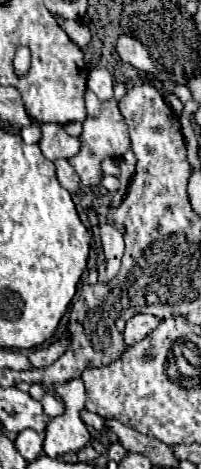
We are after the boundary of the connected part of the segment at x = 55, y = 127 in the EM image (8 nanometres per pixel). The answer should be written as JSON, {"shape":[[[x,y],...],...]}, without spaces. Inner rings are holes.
{"shape":[[[38,122],[40,130],[44,130],[42,134],[42,140],[40,140],[40,150],[44,150],[44,156],[48,160],[58,160],[58,158],[72,158],[80,152],[80,138],[78,136],[70,136],[64,126],[60,124],[44,124],[44,122]]]}

